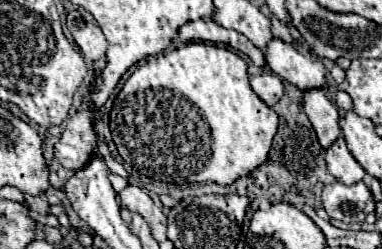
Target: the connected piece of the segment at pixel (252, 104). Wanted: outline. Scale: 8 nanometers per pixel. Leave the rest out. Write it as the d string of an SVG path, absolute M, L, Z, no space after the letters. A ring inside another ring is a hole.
M191 42L147 58L117 94L109 116L119 156L139 174L171 182L231 184L259 168L277 132L277 112L249 86L247 62L211 42Z

